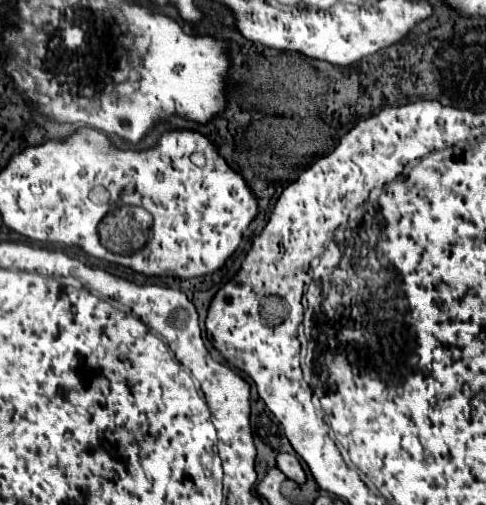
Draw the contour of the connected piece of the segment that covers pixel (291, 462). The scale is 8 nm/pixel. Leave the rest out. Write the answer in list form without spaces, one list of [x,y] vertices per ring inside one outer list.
[[[279,453],[279,455],[277,455],[277,469],[281,469],[287,479],[293,479],[293,481],[297,481],[297,483],[305,483],[305,471],[303,471],[303,467],[299,465],[299,461],[297,461],[295,455]]]

